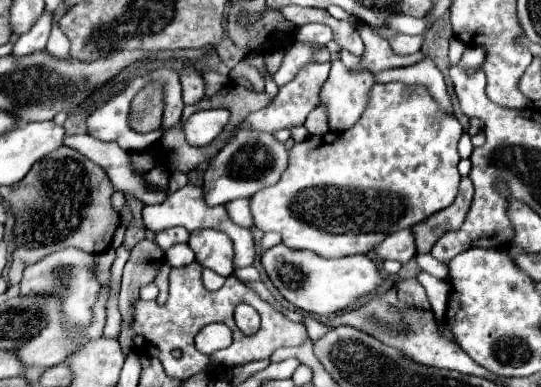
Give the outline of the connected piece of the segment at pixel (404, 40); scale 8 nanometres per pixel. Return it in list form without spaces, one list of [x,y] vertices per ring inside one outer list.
[[[394,35],[394,37],[386,37],[386,41],[390,43],[392,51],[398,53],[398,55],[410,55],[410,53],[416,53],[420,51],[422,47],[422,37],[416,35]]]

